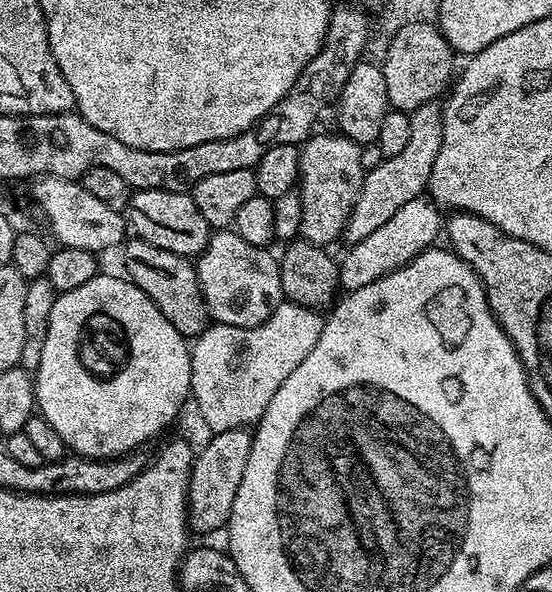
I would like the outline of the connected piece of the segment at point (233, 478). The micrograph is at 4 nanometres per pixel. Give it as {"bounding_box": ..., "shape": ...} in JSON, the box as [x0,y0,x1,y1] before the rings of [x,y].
{"bounding_box":[187,427,252,533],"shape":[[[238,427],[220,435],[212,434],[211,440],[203,448],[198,448],[187,486],[187,522],[192,532],[202,533],[227,526],[245,465],[249,462],[251,437],[252,432],[248,428]]]}

